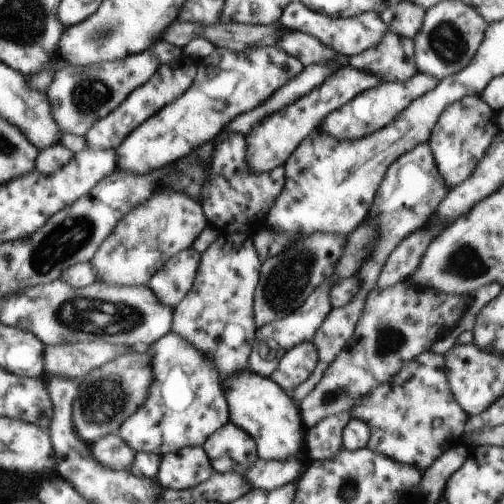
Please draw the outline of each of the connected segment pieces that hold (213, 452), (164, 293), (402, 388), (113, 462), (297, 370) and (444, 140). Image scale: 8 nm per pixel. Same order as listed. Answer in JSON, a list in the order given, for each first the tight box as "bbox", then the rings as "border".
[{"bbox":[202,421,258,474],"border":[[[232,421],[213,432],[202,448],[214,471],[244,474],[258,458],[254,438]]]},{"bbox":[147,249,201,309],"border":[[[196,249],[181,250],[154,273],[147,286],[162,304],[173,309],[190,292],[200,261],[201,253]]]},{"bbox":[350,350,468,470],"border":[[[431,350],[423,352],[403,365],[402,370],[388,380],[386,384],[380,384],[370,394],[362,396],[356,400],[352,406],[350,414],[358,420],[364,420],[370,428],[370,438],[367,447],[382,454],[386,458],[392,458],[394,462],[406,463],[406,466],[414,466],[418,470],[426,470],[432,462],[436,460],[445,450],[454,448],[461,443],[464,424],[468,420],[468,415],[462,406],[456,402],[456,398],[450,392],[450,382],[448,382],[448,370],[446,368],[446,358],[442,354],[436,354]]]},{"bbox":[90,433,136,470],"border":[[[112,433],[99,438],[90,447],[96,460],[100,460],[102,466],[113,470],[129,470],[136,458],[134,448],[130,448],[118,433]]]},{"bbox":[270,341,318,393],"border":[[[312,341],[291,348],[278,362],[270,378],[287,393],[300,386],[318,364],[318,349]]]},{"bbox":[427,94,498,188],"border":[[[470,94],[454,102],[442,112],[427,143],[430,145],[436,160],[436,168],[442,180],[446,182],[446,186],[454,188],[472,174],[476,162],[484,156],[486,148],[490,146],[494,132],[498,132],[496,112],[498,111],[492,110],[489,104],[482,100],[481,95]]]}]

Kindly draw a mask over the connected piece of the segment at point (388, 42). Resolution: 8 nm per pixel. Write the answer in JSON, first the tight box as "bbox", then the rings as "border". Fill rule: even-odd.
{"bbox":[348,29,419,83],"border":[[[388,29],[378,46],[349,57],[348,66],[376,74],[381,83],[406,82],[419,72],[414,47],[413,39],[402,38]]]}

